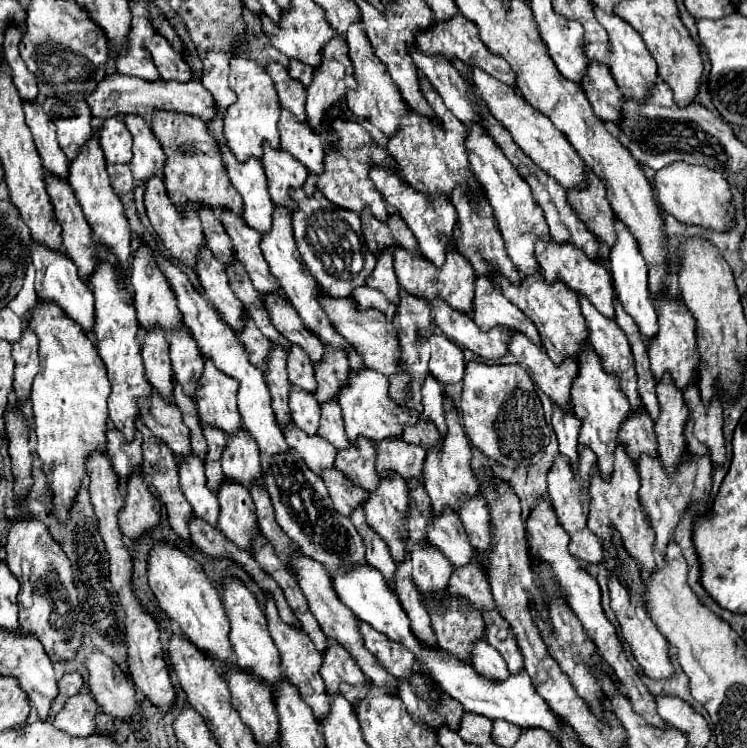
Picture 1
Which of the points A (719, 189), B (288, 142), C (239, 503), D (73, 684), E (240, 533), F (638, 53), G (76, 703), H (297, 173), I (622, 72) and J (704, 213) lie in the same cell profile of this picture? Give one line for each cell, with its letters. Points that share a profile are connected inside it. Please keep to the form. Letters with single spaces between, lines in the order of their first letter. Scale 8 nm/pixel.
A J
B
C E
D
F I
G
H

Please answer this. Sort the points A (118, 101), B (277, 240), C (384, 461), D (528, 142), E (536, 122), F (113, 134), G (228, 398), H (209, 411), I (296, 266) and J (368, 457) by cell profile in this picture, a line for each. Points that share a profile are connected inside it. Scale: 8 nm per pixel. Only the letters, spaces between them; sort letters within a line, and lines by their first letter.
A
B I
C
D E
F
G H
J

